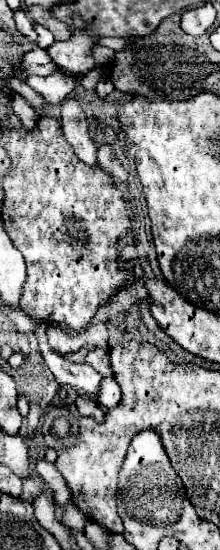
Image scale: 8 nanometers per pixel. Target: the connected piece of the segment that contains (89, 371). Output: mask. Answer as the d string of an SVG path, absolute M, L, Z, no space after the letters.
M36 321L34 335L36 335L36 341L38 341L38 347L40 347L40 353L42 353L44 361L48 363L48 367L53 375L58 377L58 381L62 385L70 385L70 387L78 389L84 395L96 397L102 375L92 365L70 362L53 349L50 349L48 339L46 339L46 325L44 323Z

